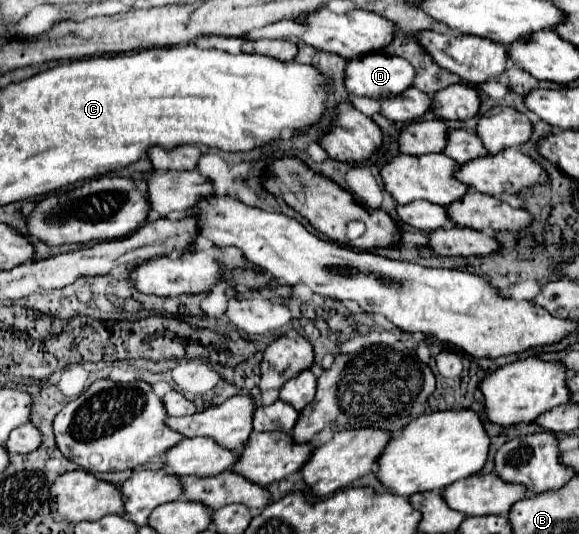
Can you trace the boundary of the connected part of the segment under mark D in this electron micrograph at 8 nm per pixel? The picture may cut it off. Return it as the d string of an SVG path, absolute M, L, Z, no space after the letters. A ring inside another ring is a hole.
M378 52L354 58L346 66L346 88L354 96L396 98L412 86L414 66L400 56L382 56Z

